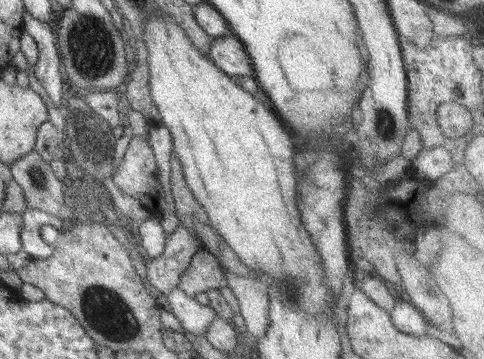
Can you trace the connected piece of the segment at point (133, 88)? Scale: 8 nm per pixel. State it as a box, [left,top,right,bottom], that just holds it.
[124,46,162,123]

